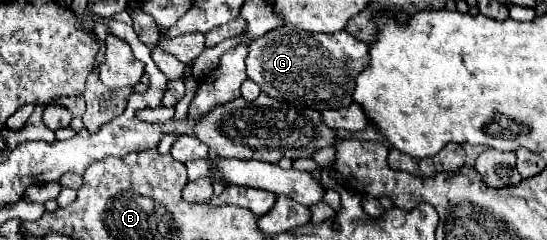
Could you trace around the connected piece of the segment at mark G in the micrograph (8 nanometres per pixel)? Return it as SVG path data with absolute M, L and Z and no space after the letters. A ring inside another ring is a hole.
M285 25L251 41L247 55L247 77L255 79L255 83L261 87L263 93L273 95L277 99L281 97L291 103L301 103L301 107L313 107L319 111L341 109L353 103L355 77L367 67L367 63L369 63L369 45L351 37L347 31L309 33L293 25Z

